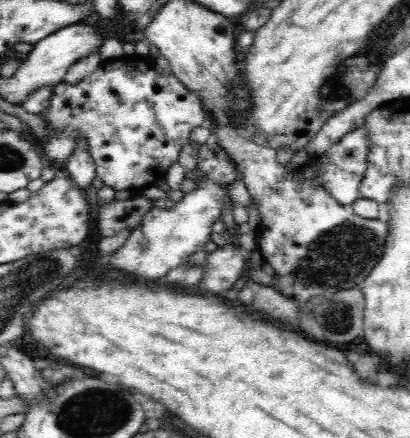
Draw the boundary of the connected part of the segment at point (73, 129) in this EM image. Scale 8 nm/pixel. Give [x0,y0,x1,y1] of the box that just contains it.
[38,53,206,197]

